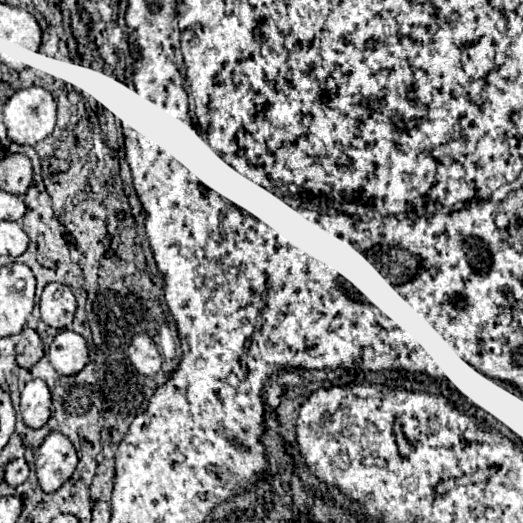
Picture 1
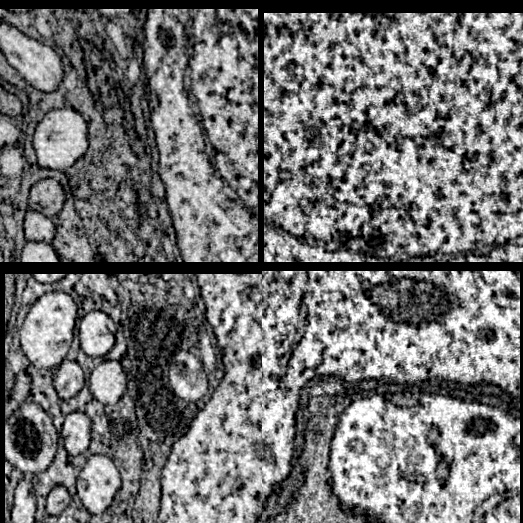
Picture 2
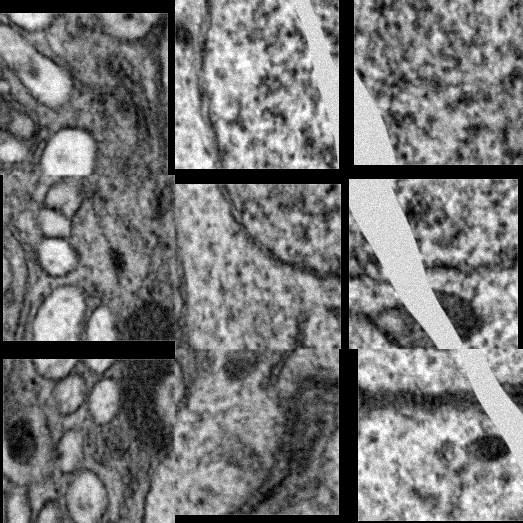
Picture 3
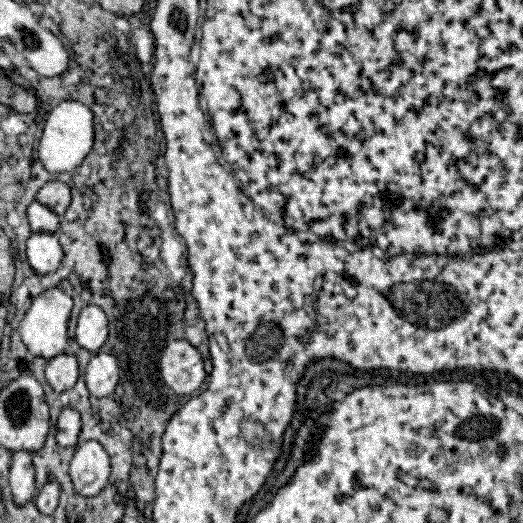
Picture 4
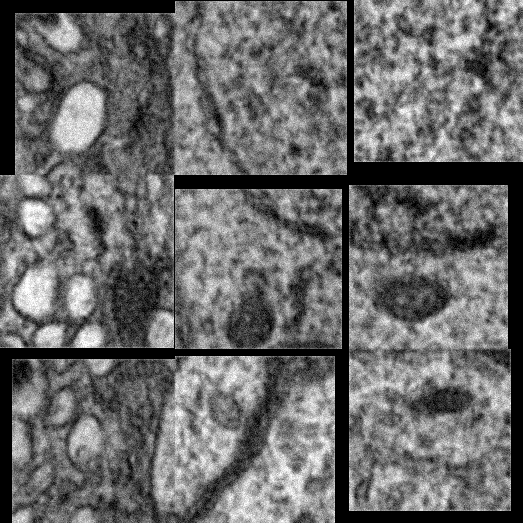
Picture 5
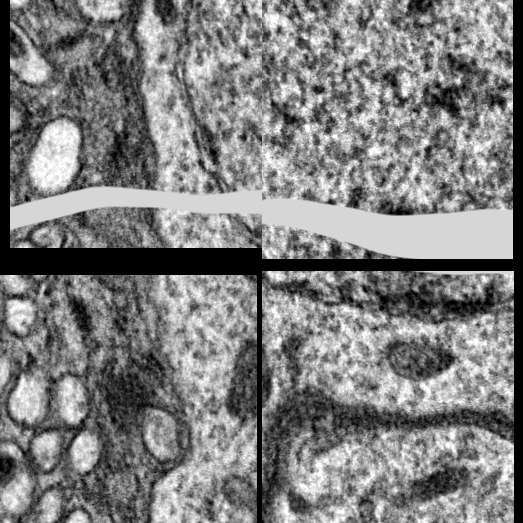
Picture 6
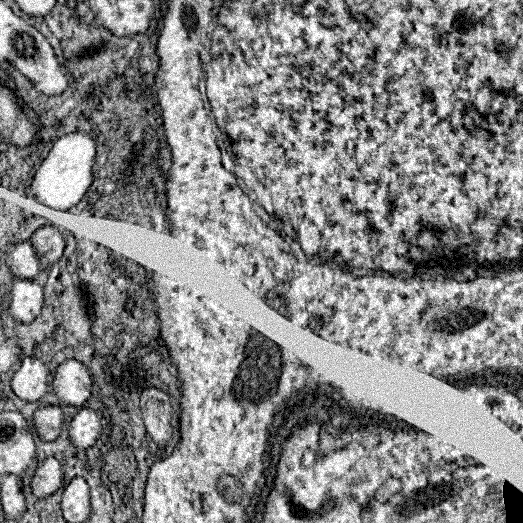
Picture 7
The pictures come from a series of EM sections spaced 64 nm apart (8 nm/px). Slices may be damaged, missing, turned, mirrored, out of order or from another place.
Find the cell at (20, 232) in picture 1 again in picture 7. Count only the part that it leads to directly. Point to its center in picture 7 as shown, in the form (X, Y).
(27, 298)

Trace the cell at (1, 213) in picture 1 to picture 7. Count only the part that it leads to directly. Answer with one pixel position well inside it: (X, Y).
(23, 260)

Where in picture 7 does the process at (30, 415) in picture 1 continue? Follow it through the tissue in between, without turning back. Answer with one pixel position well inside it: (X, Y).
(47, 479)

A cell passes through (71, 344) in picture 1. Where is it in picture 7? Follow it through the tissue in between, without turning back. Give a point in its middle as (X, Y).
(83, 430)

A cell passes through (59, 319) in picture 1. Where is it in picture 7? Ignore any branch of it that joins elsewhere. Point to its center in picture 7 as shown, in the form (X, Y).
(72, 383)

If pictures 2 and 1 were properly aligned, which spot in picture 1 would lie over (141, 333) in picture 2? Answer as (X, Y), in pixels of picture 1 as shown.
(97, 308)

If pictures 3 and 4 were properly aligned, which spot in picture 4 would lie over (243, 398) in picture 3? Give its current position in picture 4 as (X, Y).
(264, 383)

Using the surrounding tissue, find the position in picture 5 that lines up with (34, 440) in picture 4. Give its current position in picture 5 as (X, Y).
(34, 415)

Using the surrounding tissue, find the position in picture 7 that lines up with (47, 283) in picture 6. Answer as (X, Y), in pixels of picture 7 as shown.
(60, 265)

